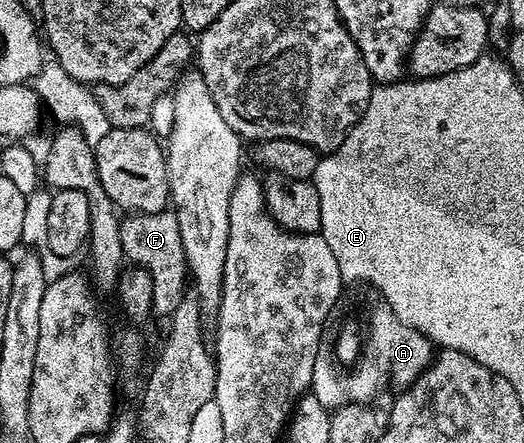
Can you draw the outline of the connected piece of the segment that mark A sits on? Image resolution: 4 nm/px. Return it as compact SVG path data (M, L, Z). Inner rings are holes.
M391 310L387 314L382 314L382 318L374 318L374 323L370 326L374 330L374 338L370 338L370 342L378 342L378 348L376 348L378 360L376 360L376 354L374 354L374 358L370 356L370 360L366 356L361 363L361 370L348 379L342 380L333 379L332 358L329 353L319 353L316 364L312 368L309 393L314 394L316 400L320 400L320 404L324 404L326 409L331 412L339 410L341 406L351 406L353 402L373 403L375 401L373 398L389 382L398 386L397 388L411 386L430 367L430 363L436 357L435 343L416 328L404 324ZM364 361L368 364L364 364Z

